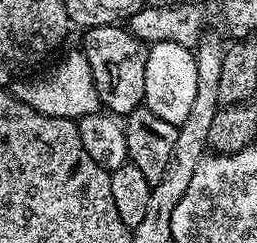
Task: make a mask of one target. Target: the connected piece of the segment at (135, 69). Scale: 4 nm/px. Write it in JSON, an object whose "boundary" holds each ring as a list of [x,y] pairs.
{"boundary":[[[108,25],[93,27],[81,44],[81,50],[87,56],[91,66],[91,75],[95,78],[95,87],[99,90],[102,104],[109,107],[115,114],[127,117],[143,103],[145,93],[145,61],[147,60],[148,44],[136,39],[124,26]]]}

